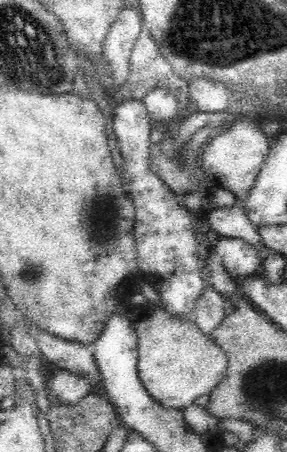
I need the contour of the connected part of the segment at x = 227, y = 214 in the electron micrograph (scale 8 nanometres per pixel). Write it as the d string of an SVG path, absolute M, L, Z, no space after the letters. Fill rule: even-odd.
M241 204L231 207L209 207L207 222L218 236L240 238L259 249L262 247L259 228L248 221Z

